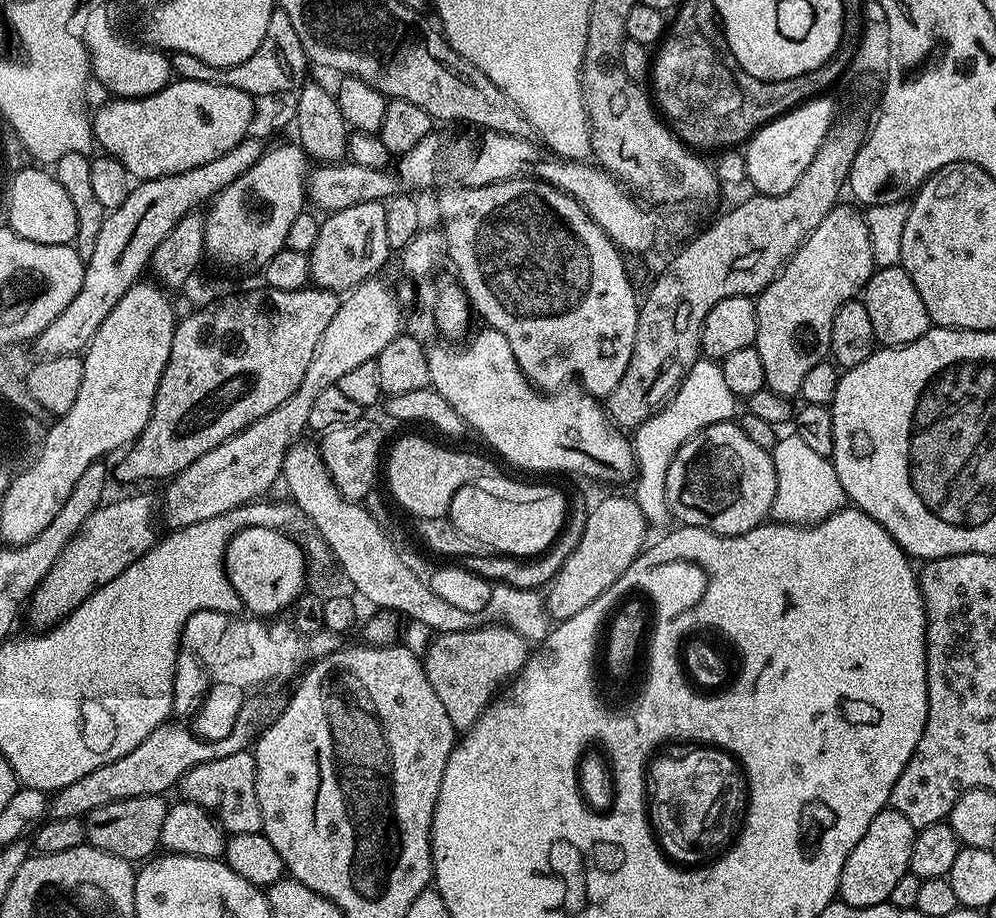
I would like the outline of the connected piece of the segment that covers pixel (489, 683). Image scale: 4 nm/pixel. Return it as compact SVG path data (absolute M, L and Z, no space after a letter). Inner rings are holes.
M484 622L481 628L473 626L462 632L442 632L431 638L428 649L422 652L426 678L430 678L434 694L438 694L446 714L450 714L450 722L458 730L474 726L476 719L492 703L498 689L524 669L530 655L529 641L523 640L508 625L495 622Z

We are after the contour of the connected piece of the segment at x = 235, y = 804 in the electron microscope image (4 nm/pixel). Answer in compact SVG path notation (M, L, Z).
M251 751L230 754L217 761L203 762L190 769L178 783L179 795L183 799L202 806L215 814L225 833L245 832L254 834L262 829L262 810L258 810L256 789L256 757Z

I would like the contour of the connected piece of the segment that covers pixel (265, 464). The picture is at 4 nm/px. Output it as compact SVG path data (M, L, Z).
M373 276L366 279L354 289L351 289L344 297L344 302L340 302L336 307L334 317L322 332L322 336L315 346L314 357L306 368L305 377L299 383L298 390L294 392L281 404L264 415L252 424L245 427L239 434L224 440L214 450L207 451L200 455L184 471L172 478L166 485L166 506L162 508L162 516L172 528L185 528L193 525L194 522L206 521L208 518L217 517L231 509L238 508L246 503L253 503L261 499L274 484L279 481L284 469L285 454L299 439L298 436L303 431L306 432L310 418L311 407L314 406L315 399L328 388L335 387L343 375L354 370L355 367L362 365L366 361L376 358L377 354L389 345L389 342L396 336L401 335L402 328L402 307L401 301L395 291L390 292L387 284L380 280L381 277Z

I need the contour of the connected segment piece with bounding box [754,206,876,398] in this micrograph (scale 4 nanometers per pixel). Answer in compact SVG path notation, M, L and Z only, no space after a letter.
M837 206L818 222L818 226L804 239L804 244L788 259L787 264L775 280L771 280L755 297L756 301L756 343L758 358L762 358L764 383L779 396L799 397L802 378L818 362L829 355L832 343L830 330L834 326L834 314L847 300L857 299L863 293L868 279L876 268L876 259L872 253L872 243L868 233L868 224L855 207Z

